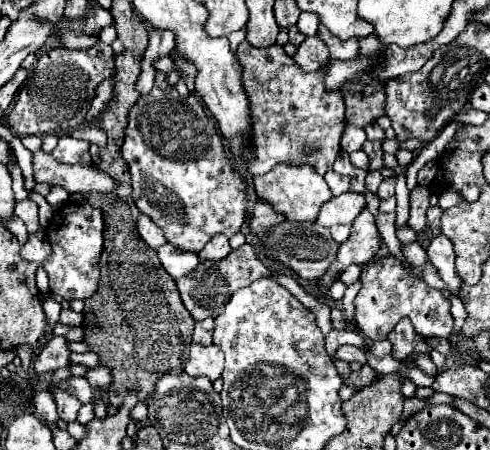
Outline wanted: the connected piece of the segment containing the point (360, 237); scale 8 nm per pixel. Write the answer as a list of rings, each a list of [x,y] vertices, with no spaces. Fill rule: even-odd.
[[[363,209],[361,215],[353,221],[353,229],[351,229],[351,237],[341,243],[339,251],[337,251],[337,261],[329,265],[329,269],[325,271],[325,275],[317,281],[317,287],[321,291],[319,299],[325,299],[331,285],[339,279],[339,275],[349,267],[349,265],[363,265],[367,261],[371,261],[371,257],[379,251],[381,239],[379,239],[379,231],[375,225],[375,217]]]

